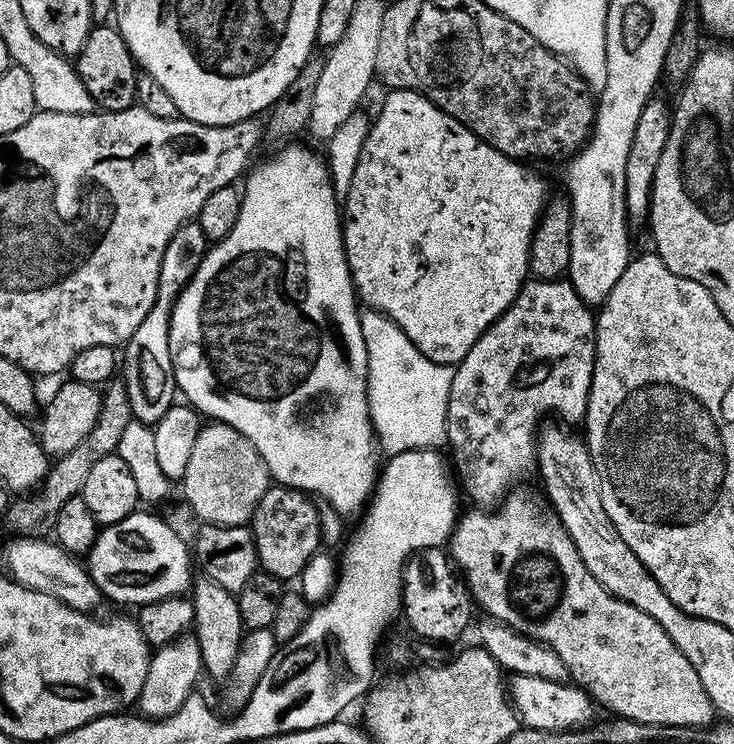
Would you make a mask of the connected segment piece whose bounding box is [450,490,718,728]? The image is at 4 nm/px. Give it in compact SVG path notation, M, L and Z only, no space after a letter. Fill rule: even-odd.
M520 490L509 491L495 510L474 510L476 512L468 513L465 511L457 519L456 527L451 535L451 559L473 601L478 605L479 611L481 608L488 615L485 617L491 618L495 623L505 624L508 628L513 628L520 633L521 636L529 636L531 640L537 640L539 644L544 644L550 650L554 650L554 654L558 654L558 658L562 658L562 662L566 662L569 677L583 688L601 709L602 707L609 708L613 712L611 714L613 717L654 726L709 727L717 719L717 710L712 705L710 694L706 694L706 686L702 686L702 678L698 678L698 670L694 670L694 666L690 666L686 654L682 654L682 650L678 650L678 646L674 646L674 642L670 642L670 634L666 634L666 630L662 630L662 626L658 626L658 622L654 622L654 618L650 618L650 614L638 610L638 606L630 606L630 602L607 592L598 582L598 578L594 578L590 574L590 570L586 570L586 562L582 562L570 534L566 534L566 530L555 515L543 503L540 505L530 493L516 491Z

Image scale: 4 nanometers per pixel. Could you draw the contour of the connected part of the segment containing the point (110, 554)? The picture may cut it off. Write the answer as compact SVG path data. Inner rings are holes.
M142 510L132 511L120 522L97 531L96 540L86 553L86 567L105 598L133 606L187 593L194 579L189 545L184 545L183 538L166 521Z

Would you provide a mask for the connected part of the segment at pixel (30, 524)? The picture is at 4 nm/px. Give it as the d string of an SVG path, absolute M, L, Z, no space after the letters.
M123 379L109 380L102 392L100 414L98 422L94 424L94 430L90 430L90 434L86 434L86 438L80 440L78 446L74 446L74 450L70 450L70 454L62 454L51 461L41 487L35 489L31 494L21 495L9 503L6 519L12 523L12 528L16 531L13 533L20 538L40 538L51 533L58 518L58 510L62 510L63 504L69 498L81 495L90 470L102 458L115 453L122 433L133 419L130 410L130 394L126 394Z

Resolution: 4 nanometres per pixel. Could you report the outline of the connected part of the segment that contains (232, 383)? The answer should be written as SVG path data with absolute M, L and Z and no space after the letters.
M288 142L279 149L277 156L272 156L269 160L264 160L256 169L253 167L247 173L246 179L242 184L244 193L244 201L242 202L242 210L238 214L238 222L234 222L234 230L230 230L230 234L224 240L217 240L209 247L208 252L202 258L202 266L198 266L198 270L194 274L194 278L190 278L187 286L180 291L180 296L176 303L172 305L172 317L170 318L170 354L172 355L172 365L174 366L174 378L179 395L193 408L197 410L201 417L207 418L212 422L229 424L231 428L237 428L243 436L251 442L254 450L258 450L258 454L262 458L262 462L266 462L268 467L268 475L277 484L284 484L287 488L298 488L302 492L307 492L313 497L319 498L321 501L329 500L331 511L339 514L341 517L347 518L357 512L357 514L365 511L366 505L377 486L378 464L376 466L376 452L378 453L378 441L376 432L372 428L372 419L368 413L368 355L366 354L366 342L362 342L362 326L360 325L361 309L356 308L358 305L358 297L356 288L352 284L352 271L348 268L348 259L344 253L344 229L342 227L342 208L338 203L338 197L334 186L332 185L332 175L328 173L328 166L323 155L320 156L316 152L311 152L308 148L303 148L300 142Z

